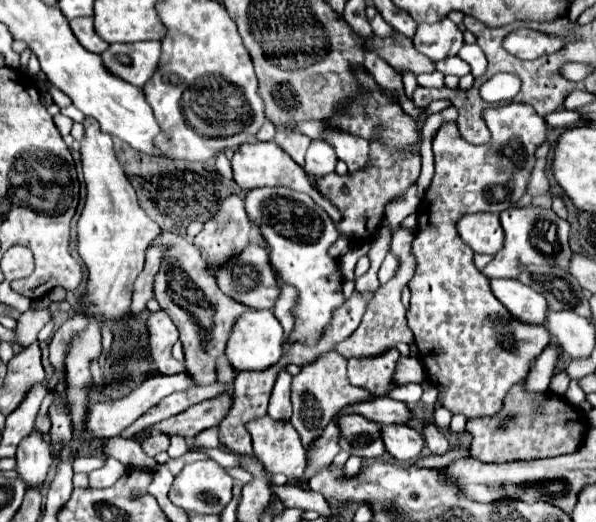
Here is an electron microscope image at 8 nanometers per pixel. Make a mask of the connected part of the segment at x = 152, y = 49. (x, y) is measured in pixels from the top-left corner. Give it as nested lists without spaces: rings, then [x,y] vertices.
[[[155,40],[109,44],[101,60],[113,76],[141,88],[157,70],[160,54],[161,42]]]

